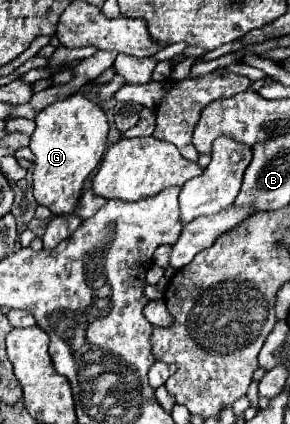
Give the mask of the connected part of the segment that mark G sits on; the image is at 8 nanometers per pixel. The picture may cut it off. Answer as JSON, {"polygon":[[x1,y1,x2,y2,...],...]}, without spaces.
{"polygon":[[84,92,56,100,56,104,38,112,36,130,30,140,34,154,32,192,38,204,48,206,54,214,70,214,74,210,84,180,96,170,106,152,108,128,106,112]]}

